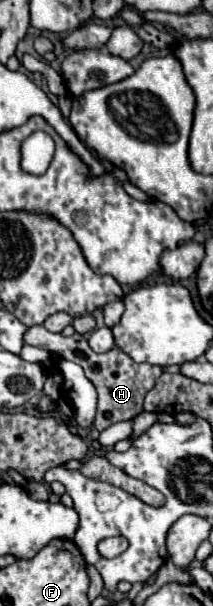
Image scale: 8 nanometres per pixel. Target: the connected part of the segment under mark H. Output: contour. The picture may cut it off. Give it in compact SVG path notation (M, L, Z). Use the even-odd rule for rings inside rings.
M43 325L29 327L29 331L25 333L25 343L33 345L33 347L47 349L51 355L61 355L63 359L73 361L73 363L83 367L85 377L95 385L97 395L99 395L97 417L93 423L93 427L97 431L103 431L103 429L107 429L119 421L135 419L143 411L143 399L145 399L147 391L151 391L155 387L157 379L163 373L163 367L159 367L159 365L147 365L147 363L131 361L131 357L127 357L127 353L123 353L117 347L107 351L107 353L93 353L93 349L89 347L89 343L85 341L83 335L73 333L71 337L63 337L61 333L47 331Z

